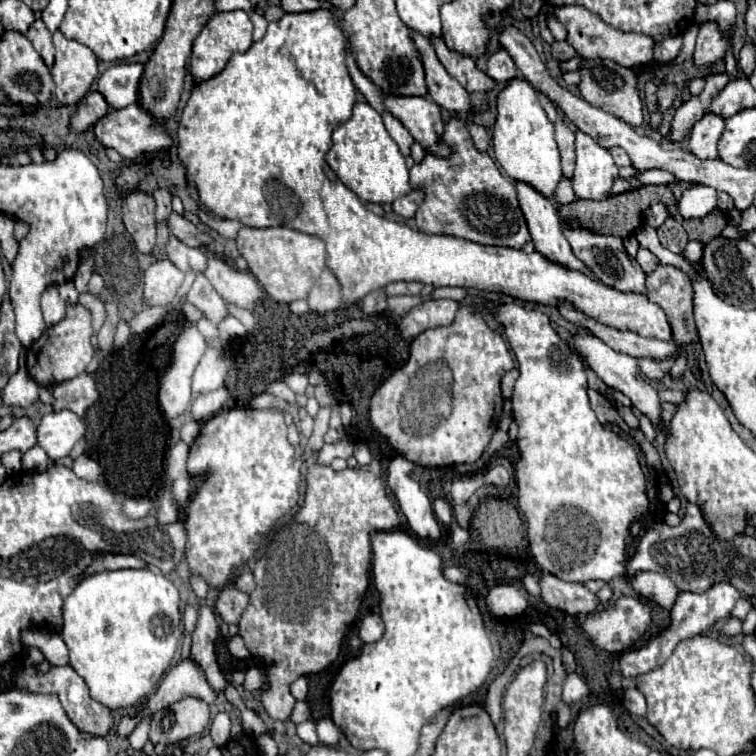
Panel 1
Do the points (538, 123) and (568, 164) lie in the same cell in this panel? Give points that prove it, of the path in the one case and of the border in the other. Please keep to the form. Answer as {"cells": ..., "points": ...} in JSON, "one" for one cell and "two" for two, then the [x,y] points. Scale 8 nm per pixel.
{"cells":"two","points":[[538,92],[539,102],[547,113],[547,118],[553,124],[555,140],[560,150],[562,175]]}

